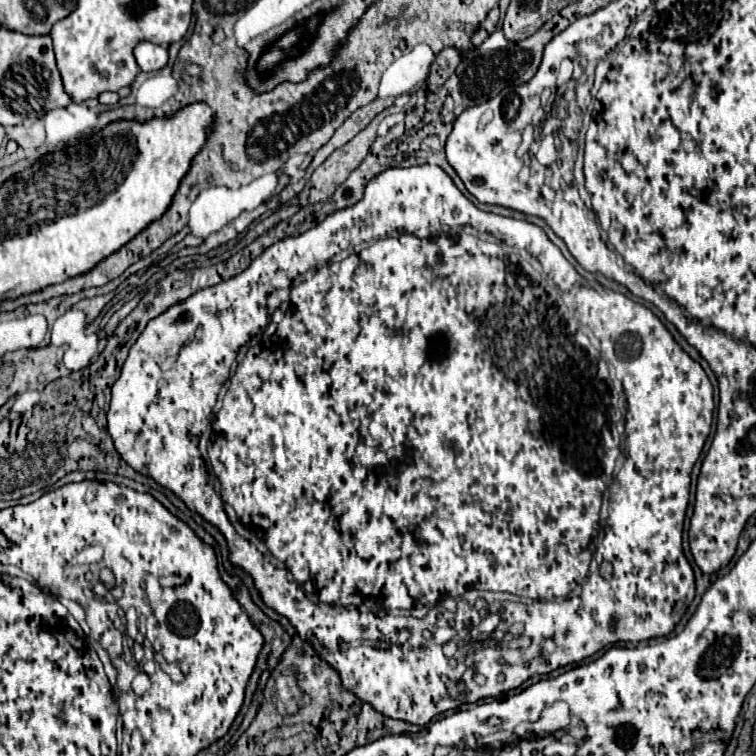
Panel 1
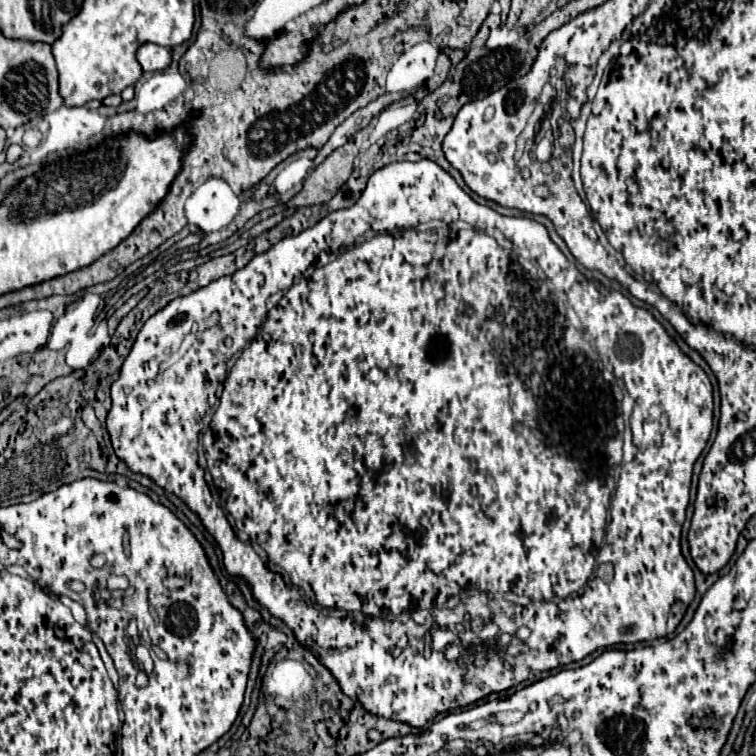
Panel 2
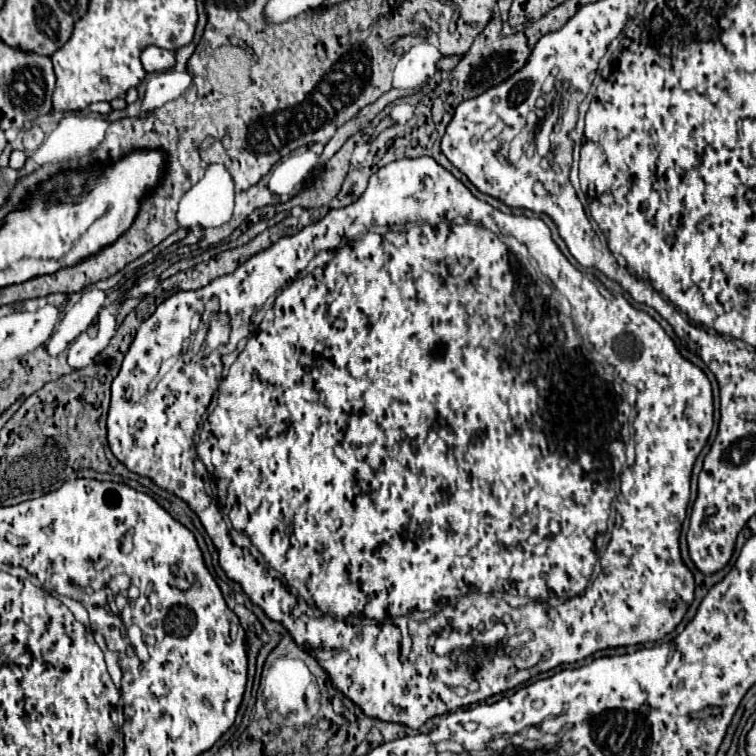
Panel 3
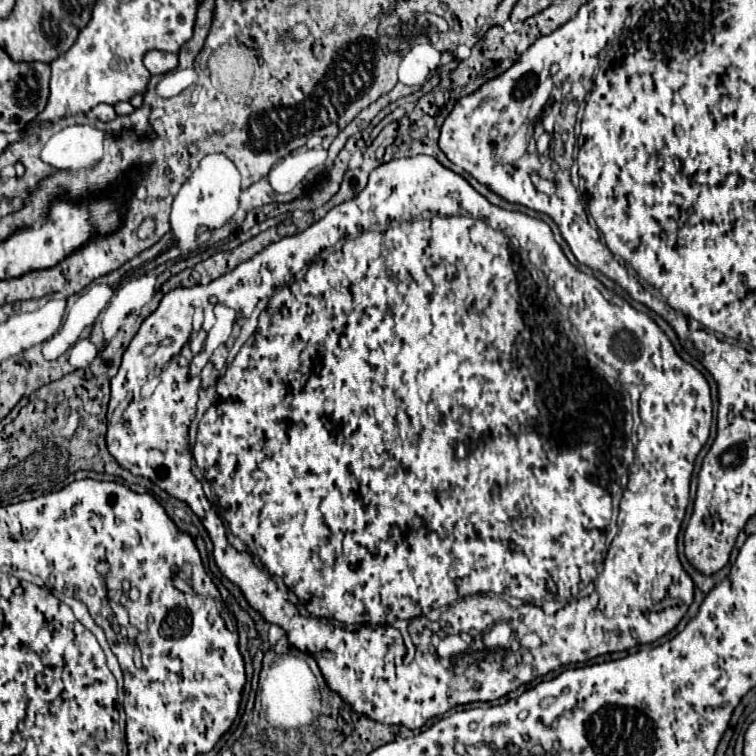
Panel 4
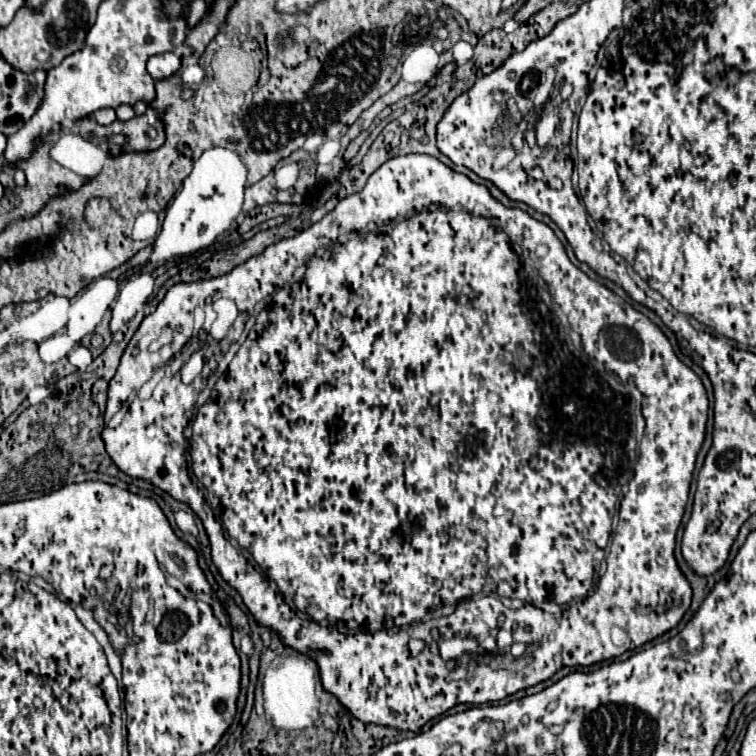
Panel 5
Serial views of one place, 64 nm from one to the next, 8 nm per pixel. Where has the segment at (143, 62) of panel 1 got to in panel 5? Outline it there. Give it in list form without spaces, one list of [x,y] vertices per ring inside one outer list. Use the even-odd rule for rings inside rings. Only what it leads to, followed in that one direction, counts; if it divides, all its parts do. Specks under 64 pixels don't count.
[[[172,52],[156,54],[156,56],[150,56],[146,68],[148,68],[148,72],[150,72],[150,76],[154,80],[162,80],[162,78],[168,78],[174,72],[180,70],[180,58],[176,54],[172,54]]]

